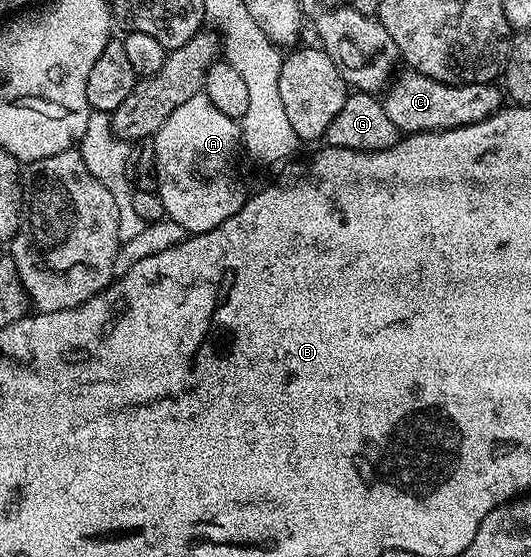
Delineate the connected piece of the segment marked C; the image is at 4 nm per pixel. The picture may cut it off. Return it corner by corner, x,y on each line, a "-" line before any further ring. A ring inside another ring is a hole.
400,73
386,87
381,98
389,120
393,120
393,124
397,124
404,135
420,134
426,130
452,130
458,126
477,124
496,114
505,102
504,91
500,87
499,91
495,84
487,80
471,80
475,82
459,86
455,82
438,82
424,74
406,73

